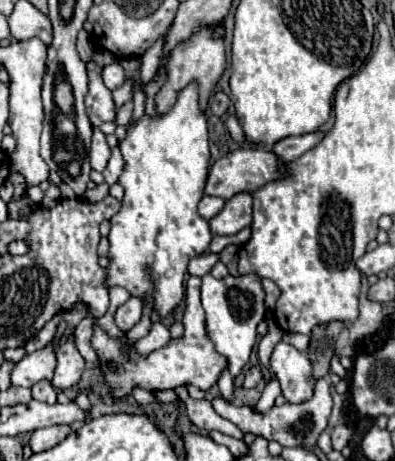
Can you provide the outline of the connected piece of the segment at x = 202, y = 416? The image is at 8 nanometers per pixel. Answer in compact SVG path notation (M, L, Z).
M176 388L176 394L178 394L178 398L186 404L188 418L190 418L190 422L192 422L196 428L202 428L202 430L214 428L214 430L218 430L218 432L222 432L222 434L228 434L228 436L232 436L232 438L242 440L242 432L236 430L236 426L234 426L230 420L220 418L220 416L214 412L210 400L204 400L204 398L202 398L202 400L194 400L194 398L188 396L186 388Z

